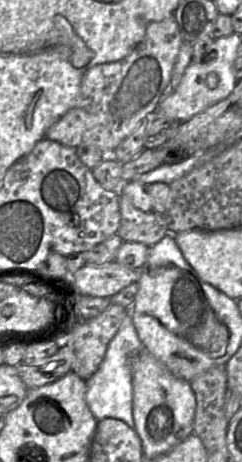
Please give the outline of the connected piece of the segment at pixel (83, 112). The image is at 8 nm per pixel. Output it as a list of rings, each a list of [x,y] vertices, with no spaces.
[[[175,16],[151,22],[144,39],[123,59],[91,67],[83,75],[77,105],[66,112],[46,132],[46,138],[64,146],[98,147],[107,156],[138,124],[155,112],[170,83],[183,39]]]

